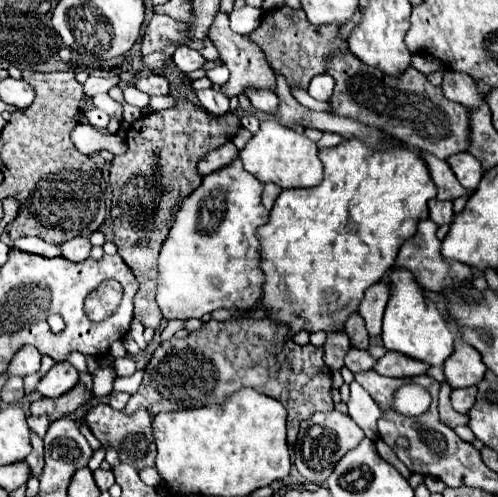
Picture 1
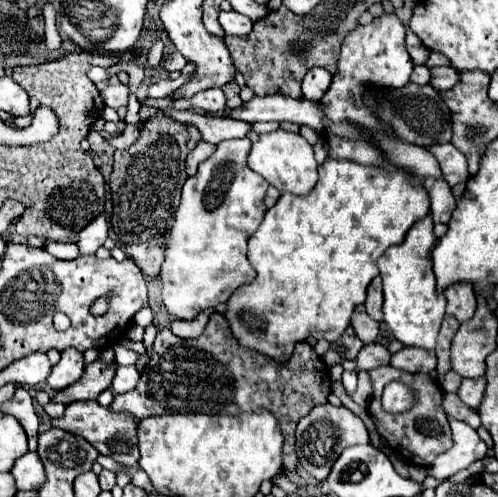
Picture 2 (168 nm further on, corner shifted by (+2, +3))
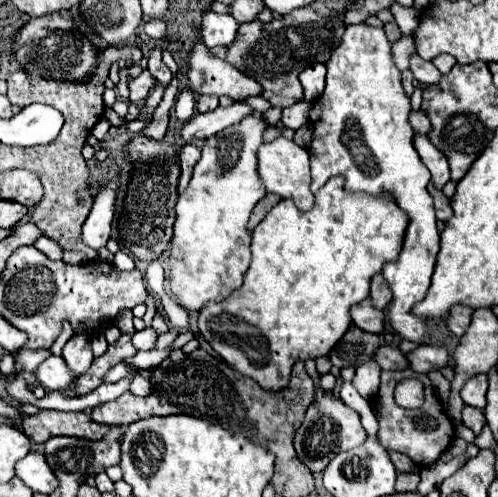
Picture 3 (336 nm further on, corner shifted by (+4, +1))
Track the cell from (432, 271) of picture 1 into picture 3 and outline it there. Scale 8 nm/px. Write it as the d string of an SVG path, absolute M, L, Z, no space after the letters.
M455 305L453 311L451 311L451 315L449 315L449 321L447 321L449 329L451 329L457 337L461 337L461 335L467 331L469 323L471 323L471 315L473 315L473 309L471 309L471 307Z

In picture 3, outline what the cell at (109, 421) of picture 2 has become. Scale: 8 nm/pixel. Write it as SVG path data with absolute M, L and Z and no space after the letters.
M39 411L37 415L23 415L23 427L17 427L35 443L45 443L51 437L85 437L99 441L109 427L93 423L87 413L65 413L65 411Z

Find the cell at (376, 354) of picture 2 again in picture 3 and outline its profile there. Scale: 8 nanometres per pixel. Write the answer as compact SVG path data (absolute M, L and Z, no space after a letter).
M395 345L379 347L377 353L373 355L373 359L379 363L381 369L407 369L407 367L409 367L407 357L405 357L405 355L401 353L401 349L395 347Z

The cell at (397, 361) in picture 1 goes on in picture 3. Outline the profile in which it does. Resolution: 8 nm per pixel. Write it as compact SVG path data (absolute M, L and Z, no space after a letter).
M419 345L415 351L407 355L411 369L417 373L431 373L439 371L449 363L449 351L445 347L435 345Z

